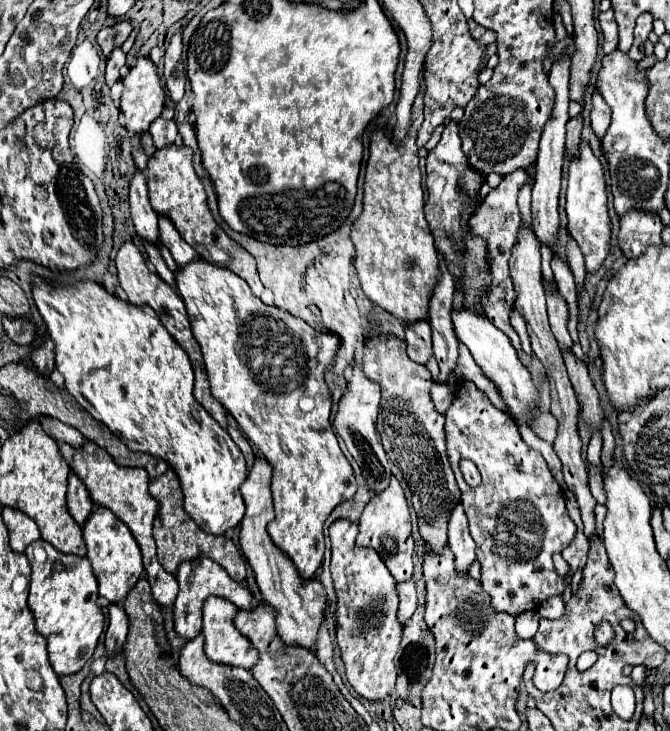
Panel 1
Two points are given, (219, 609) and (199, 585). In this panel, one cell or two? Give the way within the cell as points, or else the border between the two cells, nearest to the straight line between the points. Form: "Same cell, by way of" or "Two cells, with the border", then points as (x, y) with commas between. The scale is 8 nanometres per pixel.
Two cells, with the border (201, 633), (203, 602), (210, 595), (220, 596), (235, 604), (238, 609)

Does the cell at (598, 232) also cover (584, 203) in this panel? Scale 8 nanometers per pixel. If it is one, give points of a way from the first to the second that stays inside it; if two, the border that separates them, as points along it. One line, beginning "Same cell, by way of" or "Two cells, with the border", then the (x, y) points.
Same cell, by way of (590, 218)

